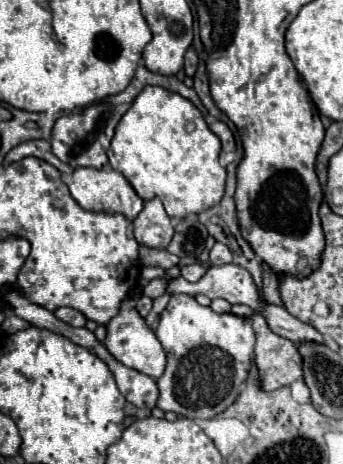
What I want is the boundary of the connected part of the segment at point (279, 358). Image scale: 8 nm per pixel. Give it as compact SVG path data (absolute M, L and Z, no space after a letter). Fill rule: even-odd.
M252 315L252 319L256 333L254 361L260 375L260 387L264 387L264 391L274 391L304 379L304 371L300 371L300 351L296 351L296 343L272 333L262 315Z

